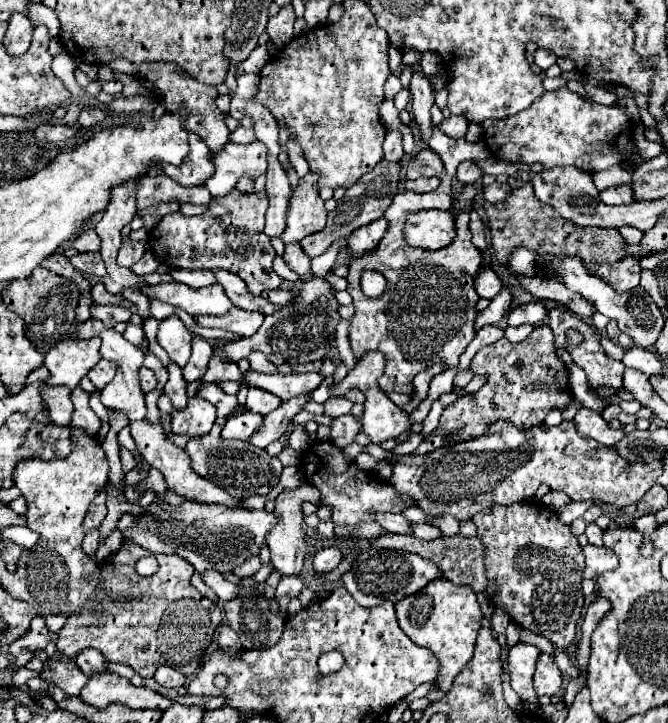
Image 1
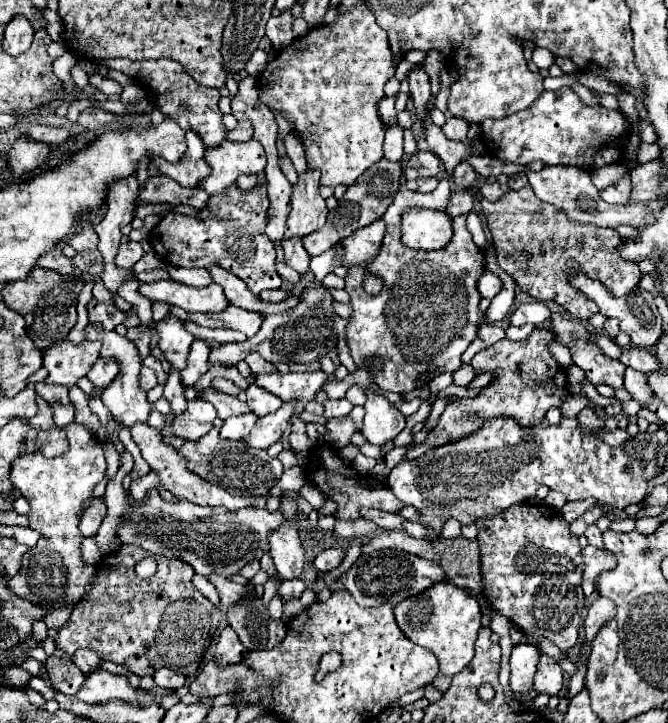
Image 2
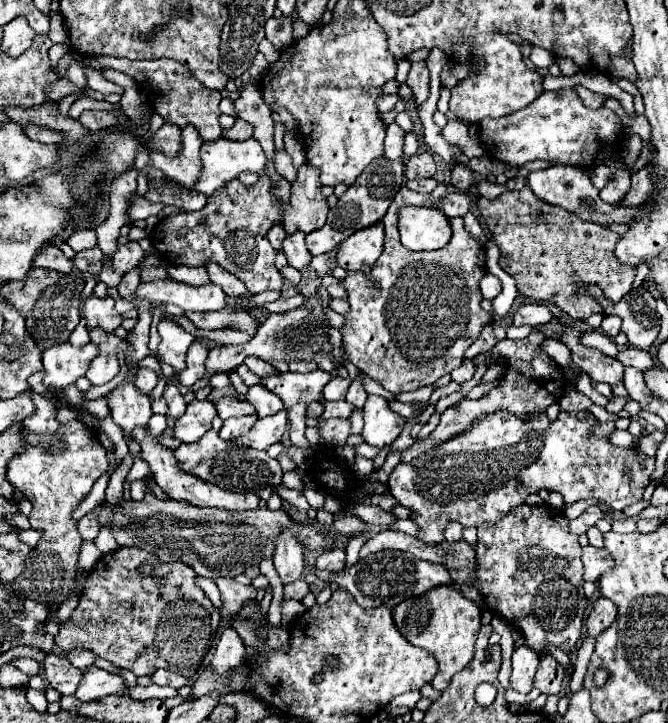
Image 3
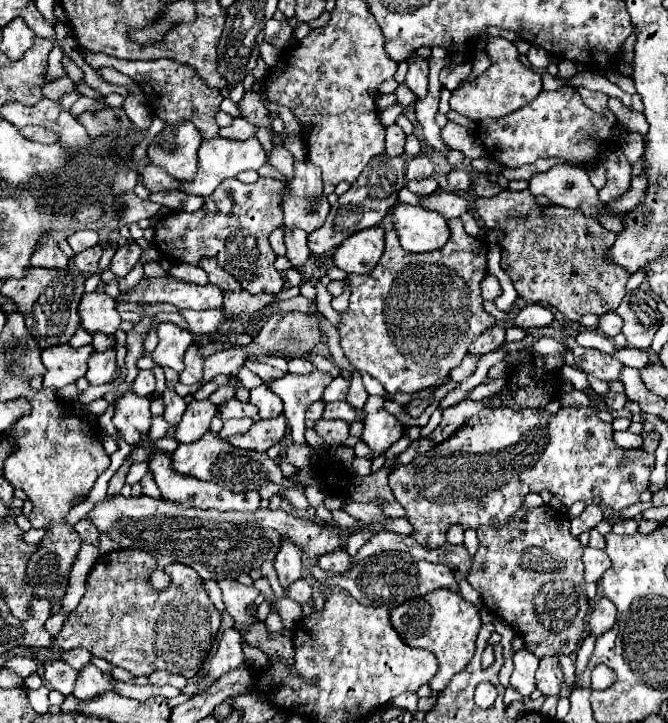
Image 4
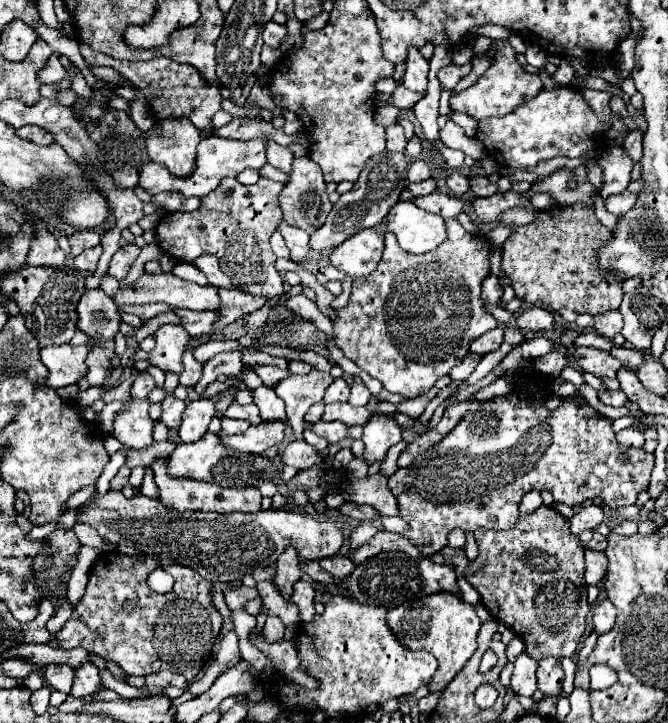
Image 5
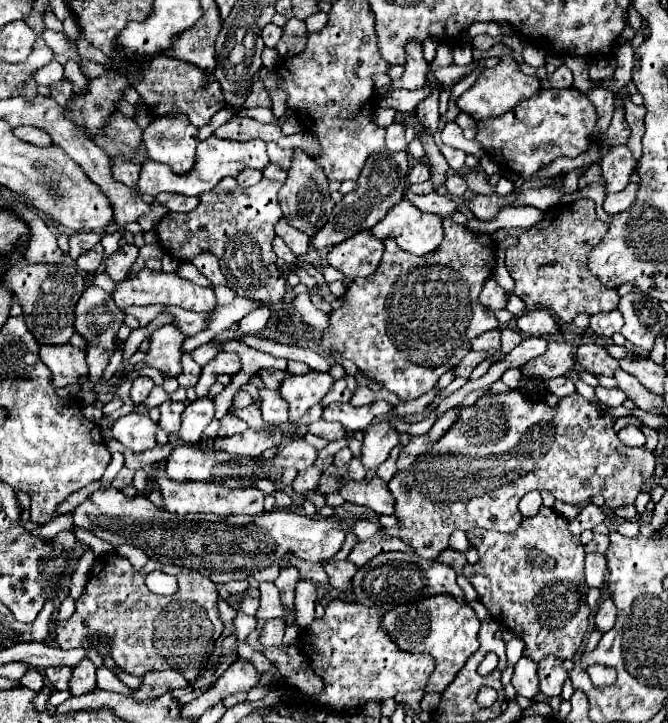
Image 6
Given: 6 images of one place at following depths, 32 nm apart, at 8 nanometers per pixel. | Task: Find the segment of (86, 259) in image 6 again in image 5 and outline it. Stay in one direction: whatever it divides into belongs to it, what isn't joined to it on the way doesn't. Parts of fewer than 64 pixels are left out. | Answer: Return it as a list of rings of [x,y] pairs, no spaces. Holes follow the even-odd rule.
[[[94,246],[94,248],[90,248],[90,250],[84,250],[80,256],[76,256],[76,258],[74,258],[74,264],[76,264],[78,270],[94,272],[96,266],[98,266],[100,254],[102,254],[102,246]]]

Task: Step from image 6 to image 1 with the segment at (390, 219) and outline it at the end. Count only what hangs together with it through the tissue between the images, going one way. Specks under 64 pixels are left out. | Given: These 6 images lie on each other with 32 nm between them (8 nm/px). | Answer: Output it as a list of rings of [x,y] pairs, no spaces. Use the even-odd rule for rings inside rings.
[[[420,210],[408,214],[404,224],[404,240],[414,248],[440,250],[452,242],[454,234],[454,216],[448,210]]]

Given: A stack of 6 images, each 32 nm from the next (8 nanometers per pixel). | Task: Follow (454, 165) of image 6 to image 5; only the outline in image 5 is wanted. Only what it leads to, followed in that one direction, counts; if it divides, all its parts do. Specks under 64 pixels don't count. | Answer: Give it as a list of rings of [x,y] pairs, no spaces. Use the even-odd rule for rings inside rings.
[[[442,144],[438,150],[440,150],[440,154],[442,154],[444,160],[446,160],[446,164],[448,164],[452,170],[460,170],[460,168],[464,166],[464,152],[452,150],[452,148],[444,146],[444,144]]]

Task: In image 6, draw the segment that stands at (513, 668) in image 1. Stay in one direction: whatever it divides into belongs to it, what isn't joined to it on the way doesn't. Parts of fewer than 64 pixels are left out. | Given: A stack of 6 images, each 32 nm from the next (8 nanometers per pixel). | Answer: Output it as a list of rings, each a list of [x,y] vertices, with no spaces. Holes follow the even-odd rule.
[[[520,658],[516,664],[516,670],[514,670],[514,678],[512,678],[516,692],[530,700],[534,700],[534,696],[540,692],[536,668],[538,668],[536,662],[532,662],[528,658]]]

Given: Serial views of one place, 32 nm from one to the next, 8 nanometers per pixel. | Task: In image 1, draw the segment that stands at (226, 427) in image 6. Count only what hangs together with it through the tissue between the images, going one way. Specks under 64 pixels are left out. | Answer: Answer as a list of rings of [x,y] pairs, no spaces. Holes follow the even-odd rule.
[[[230,416],[222,428],[222,438],[236,438],[248,440],[252,432],[260,426],[262,416]]]

